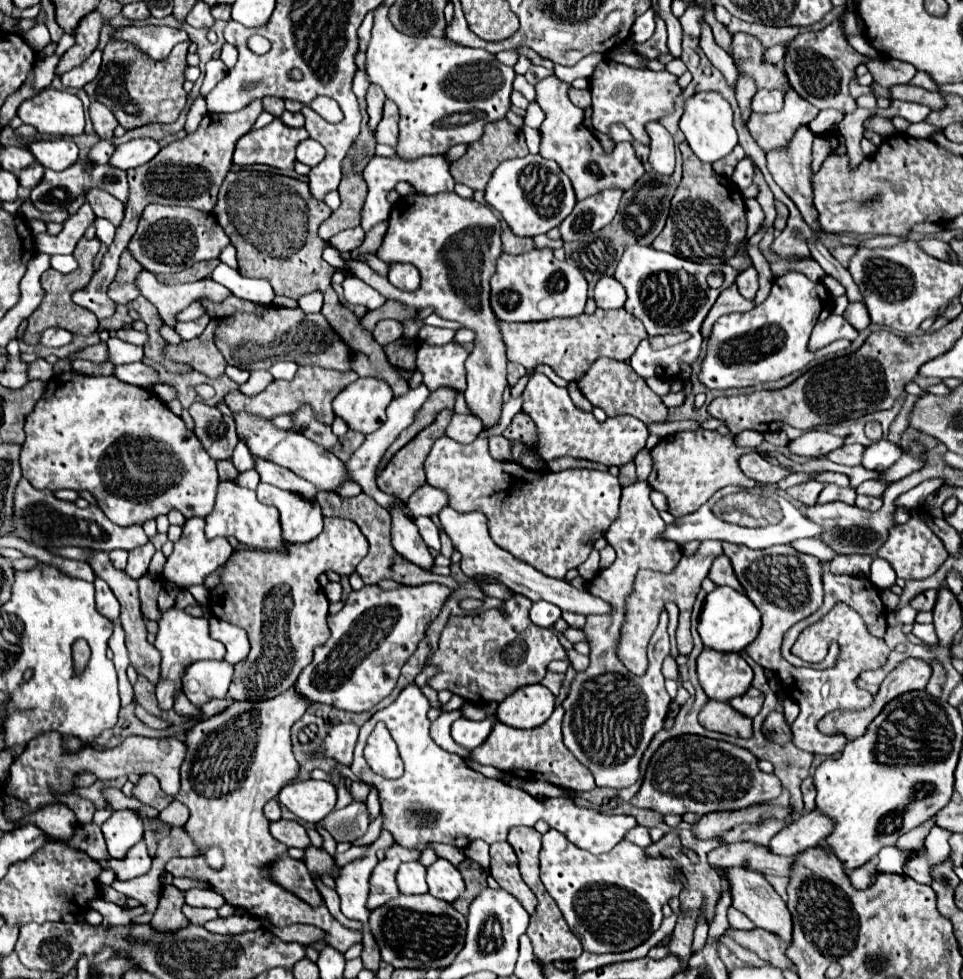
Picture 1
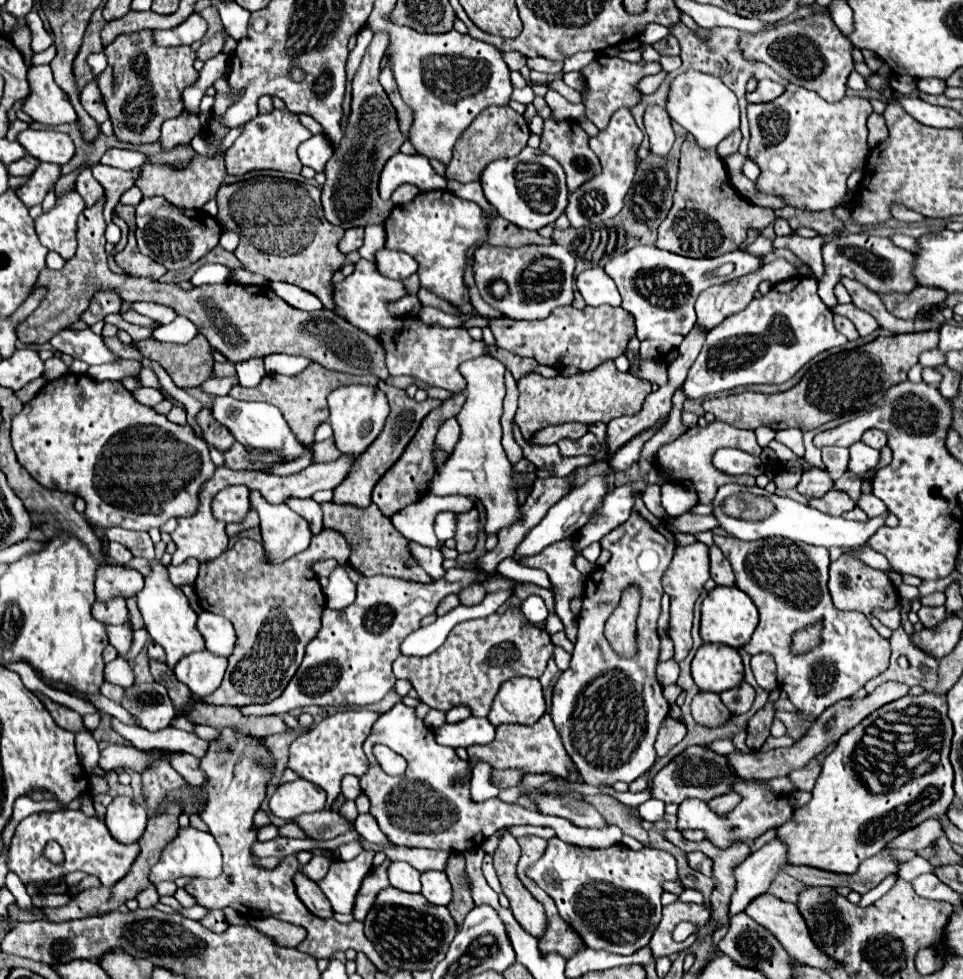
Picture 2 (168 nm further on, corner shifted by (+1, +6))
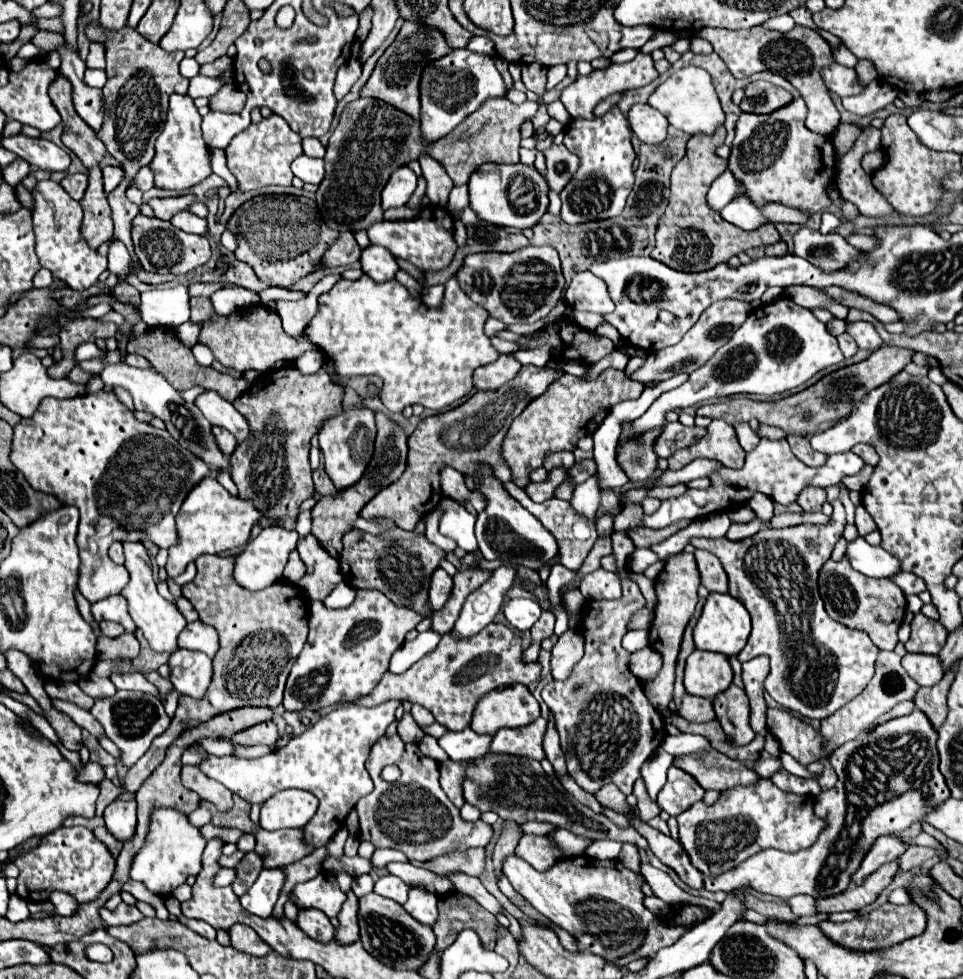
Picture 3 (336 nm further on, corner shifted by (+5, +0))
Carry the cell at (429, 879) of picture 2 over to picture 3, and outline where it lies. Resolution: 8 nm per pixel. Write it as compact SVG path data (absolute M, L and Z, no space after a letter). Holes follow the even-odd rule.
M410 888L410 896L404 902L404 910L424 926L432 926L438 916L438 898L422 888Z

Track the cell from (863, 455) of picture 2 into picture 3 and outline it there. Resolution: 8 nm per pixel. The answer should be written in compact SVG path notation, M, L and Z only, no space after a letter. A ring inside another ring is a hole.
M764 438L752 452L746 454L746 464L742 470L720 468L720 470L712 472L708 476L710 486L706 490L686 490L678 498L664 500L662 506L654 514L642 518L642 526L658 530L658 528L666 528L682 518L696 520L696 518L704 518L714 512L728 512L736 504L746 504L756 492L766 494L776 504L788 506L788 504L796 502L802 488L806 488L806 486L820 486L820 488L834 486L844 476L856 474L862 466L864 466L864 462L854 452L842 452L842 454L830 454L828 460L820 468L808 468L792 454L786 440L766 440Z

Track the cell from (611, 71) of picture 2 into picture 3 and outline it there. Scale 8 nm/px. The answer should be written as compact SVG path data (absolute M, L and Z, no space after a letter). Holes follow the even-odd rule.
M638 52L632 62L610 64L604 70L594 70L590 76L578 76L578 80L574 84L570 84L568 88L562 90L560 100L562 100L562 104L566 106L566 110L568 110L568 114L572 118L594 118L592 110L594 110L594 106L600 100L604 100L604 98L608 98L610 94L616 94L616 92L626 92L626 90L632 90L632 88L646 86L654 78L658 78L658 72L654 70L652 56L650 54L644 54L644 52Z

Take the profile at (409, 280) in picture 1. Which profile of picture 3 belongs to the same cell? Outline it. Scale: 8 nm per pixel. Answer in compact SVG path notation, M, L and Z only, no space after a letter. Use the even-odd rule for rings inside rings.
M370 244L368 248L362 250L360 264L362 264L362 272L376 282L392 280L394 274L398 272L398 264L396 264L394 256L386 248L374 246L374 244Z

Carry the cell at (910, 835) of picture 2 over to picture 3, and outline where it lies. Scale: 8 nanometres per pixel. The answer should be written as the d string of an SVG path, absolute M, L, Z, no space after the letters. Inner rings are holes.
M880 836L872 848L866 852L860 868L852 874L852 884L862 884L866 876L870 876L876 868L880 868L884 862L894 860L896 856L902 856L906 850L906 846L902 844L902 840L892 838L892 836Z

